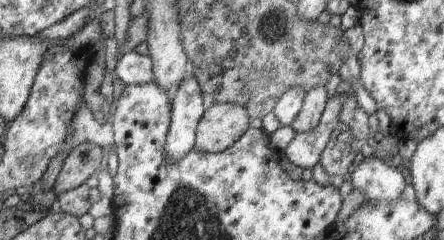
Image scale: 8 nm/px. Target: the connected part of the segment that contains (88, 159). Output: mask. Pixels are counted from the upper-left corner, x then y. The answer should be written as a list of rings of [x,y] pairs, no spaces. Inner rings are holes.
[[[81,143],[73,148],[64,160],[63,166],[54,182],[54,192],[59,193],[77,188],[97,173],[103,156],[100,145]]]

